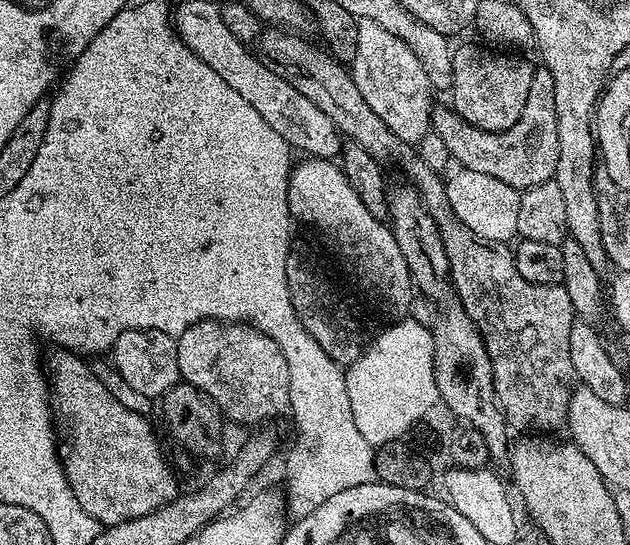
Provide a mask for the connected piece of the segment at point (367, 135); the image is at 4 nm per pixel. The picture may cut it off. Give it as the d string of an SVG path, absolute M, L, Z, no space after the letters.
M267 27L259 34L257 56L261 63L265 63L265 67L269 67L269 71L281 75L281 79L285 79L289 87L297 87L297 91L301 91L305 99L317 103L317 107L321 107L321 111L325 111L325 115L333 119L333 123L347 141L355 141L361 147L365 147L365 151L369 151L369 155L373 155L373 159L380 165L384 167L396 165L407 176L404 178L414 185L429 215L433 215L437 223L441 243L445 243L445 255L449 255L451 284L455 286L455 295L465 307L469 319L473 319L485 343L485 351L489 351L489 363L493 367L493 387L499 406L503 409L503 416L507 418L508 426L512 430L523 429L519 431L530 431L535 435L551 435L555 433L554 429L562 430L567 423L569 399L573 392L571 381L576 380L573 359L569 359L569 333L575 326L577 314L573 303L569 303L569 295L565 287L529 283L529 279L524 279L521 271L517 271L515 250L508 242L485 239L469 231L465 223L458 221L455 212L449 207L444 178L429 167L425 167L416 146L397 139L397 135L393 135L393 131L385 127L385 122L375 114L373 107L365 103L365 95L357 91L357 83L353 83L350 72L336 61L326 48L316 45L310 45L298 32L288 31L282 27Z

